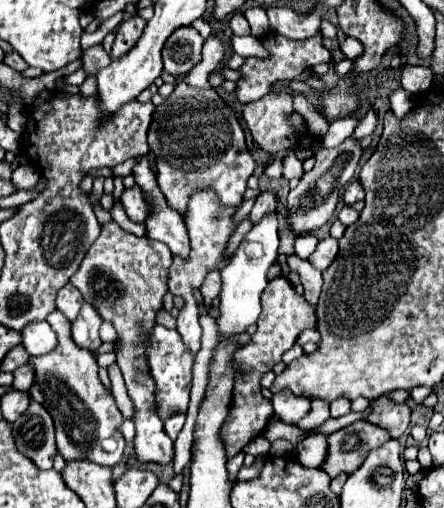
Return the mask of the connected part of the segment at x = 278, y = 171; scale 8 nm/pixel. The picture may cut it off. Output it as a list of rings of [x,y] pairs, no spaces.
[[[284,149],[274,154],[274,161],[265,168],[264,173],[270,178],[282,177],[282,159],[293,152],[292,149]]]

